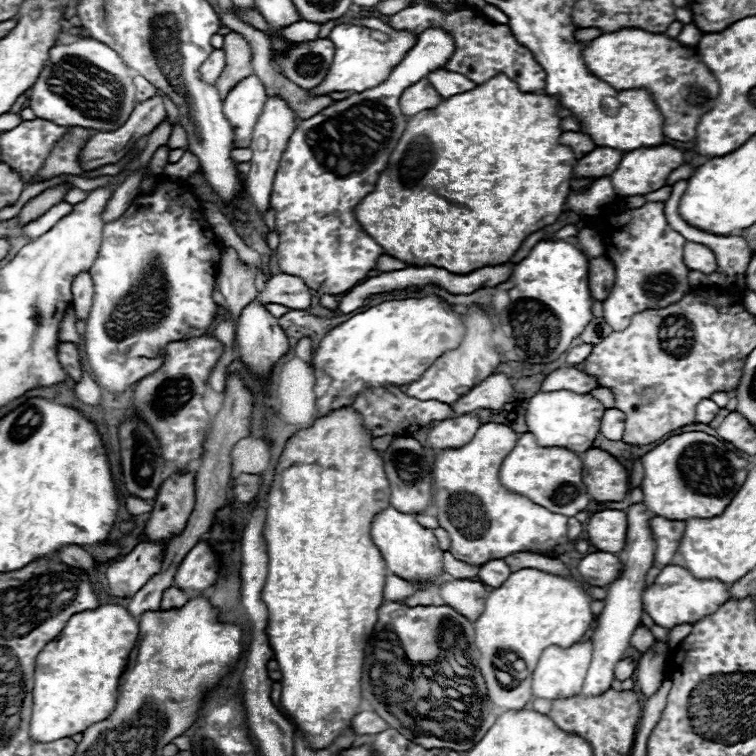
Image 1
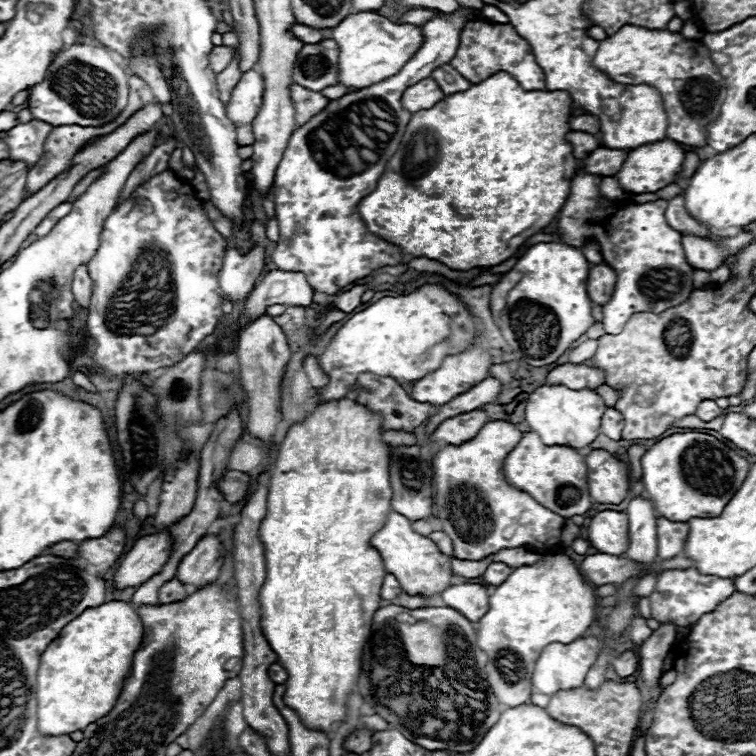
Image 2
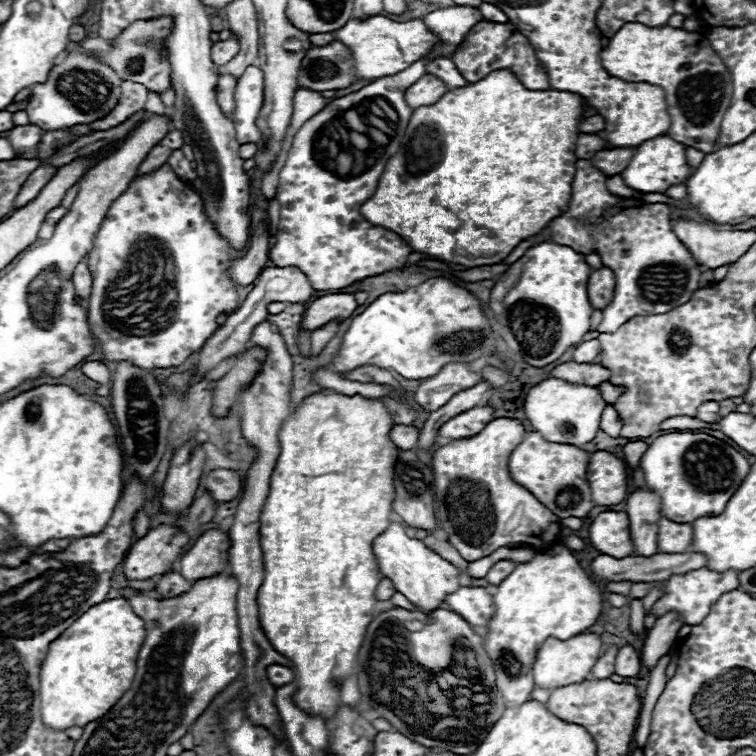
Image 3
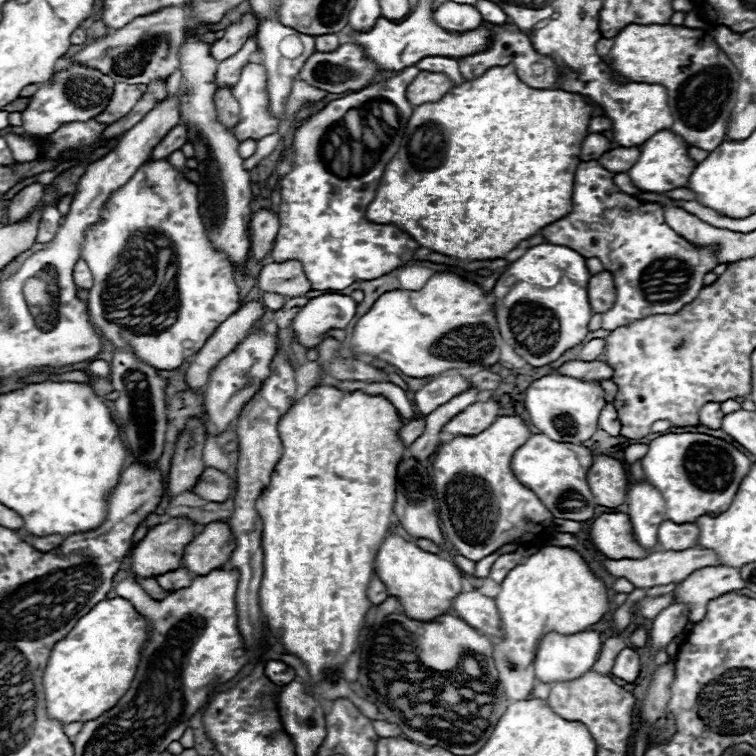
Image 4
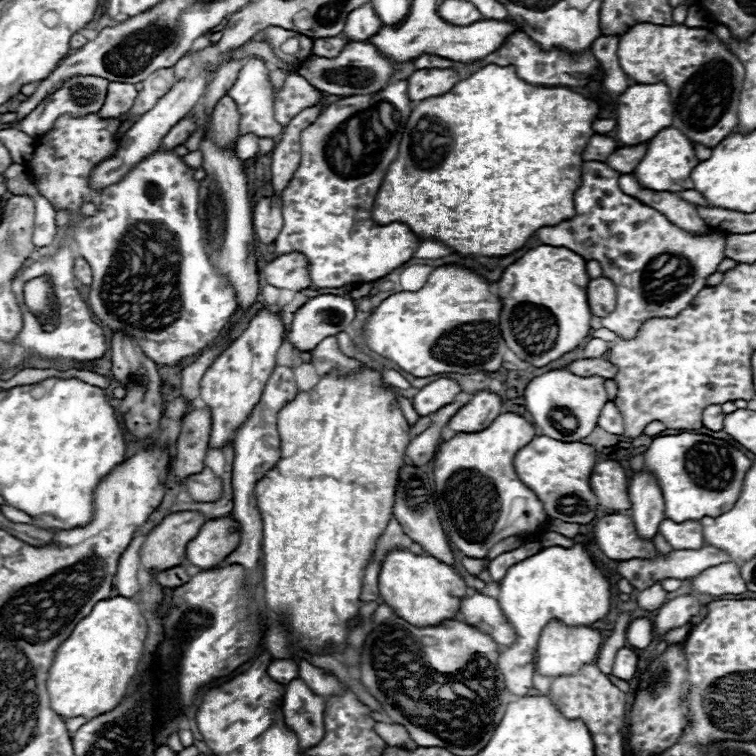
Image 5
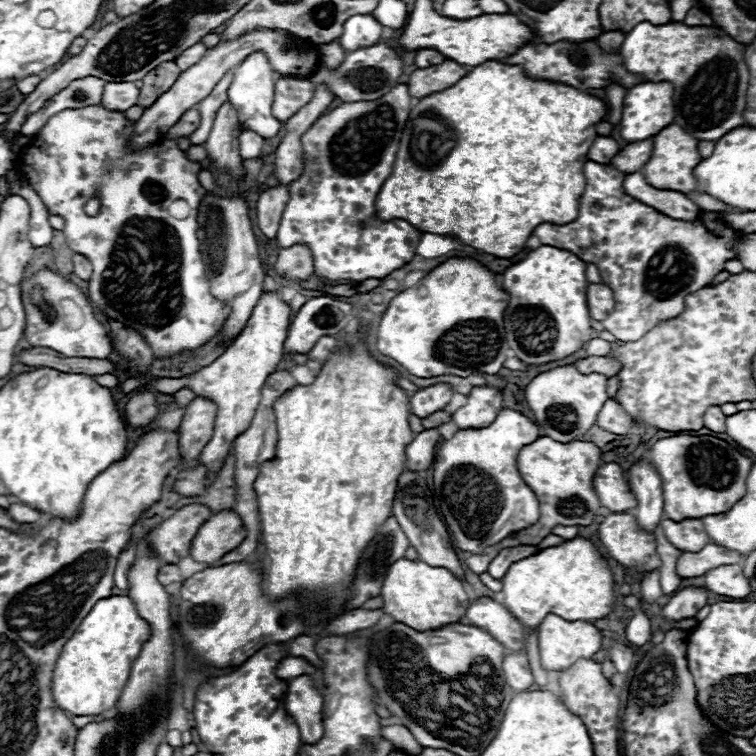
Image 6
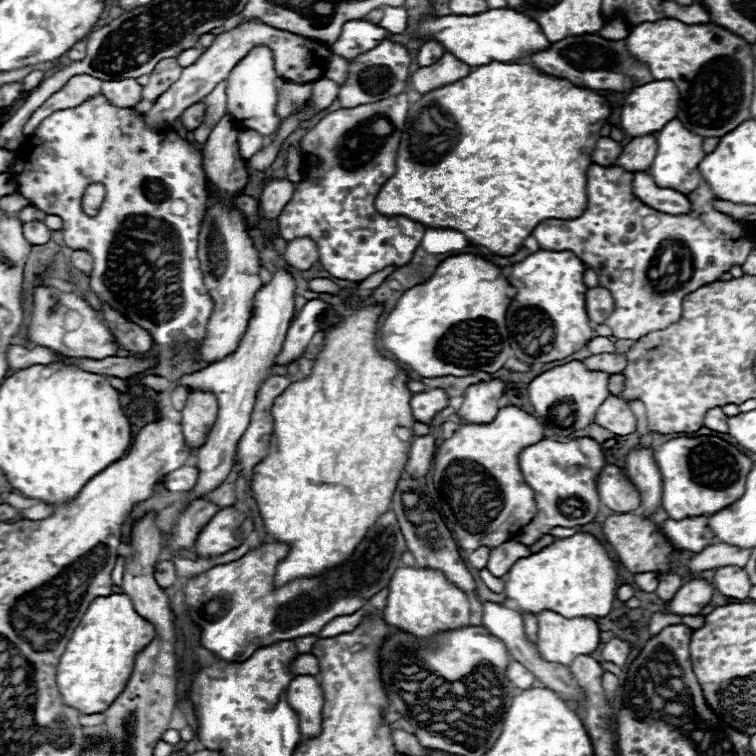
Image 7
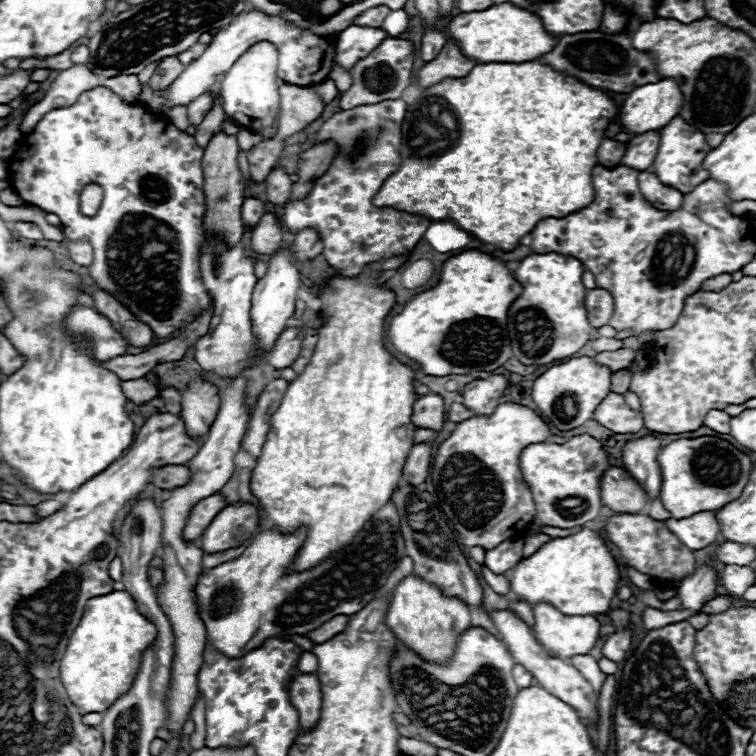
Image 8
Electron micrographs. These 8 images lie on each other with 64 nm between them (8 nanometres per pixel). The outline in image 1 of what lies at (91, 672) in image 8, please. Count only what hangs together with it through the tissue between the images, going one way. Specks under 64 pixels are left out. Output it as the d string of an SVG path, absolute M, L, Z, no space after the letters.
M102 604L96 610L86 610L72 616L62 634L58 634L36 658L34 672L34 706L30 722L30 738L36 742L52 742L78 732L84 732L88 726L108 718L116 708L118 700L118 682L126 670L128 656L138 642L138 620L118 604Z

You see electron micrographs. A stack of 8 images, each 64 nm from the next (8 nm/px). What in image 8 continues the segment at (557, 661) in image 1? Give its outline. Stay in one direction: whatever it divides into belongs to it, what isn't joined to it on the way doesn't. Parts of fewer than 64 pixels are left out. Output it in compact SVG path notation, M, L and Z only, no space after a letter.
M534 604L536 640L560 658L588 654L600 636L600 622L594 616L566 616L552 604Z

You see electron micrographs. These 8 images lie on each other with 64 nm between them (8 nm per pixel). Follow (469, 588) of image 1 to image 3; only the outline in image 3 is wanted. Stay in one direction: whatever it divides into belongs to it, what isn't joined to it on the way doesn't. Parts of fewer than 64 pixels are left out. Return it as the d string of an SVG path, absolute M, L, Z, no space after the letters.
M478 586L458 588L454 594L448 594L446 604L452 612L458 612L470 626L488 628L490 620L494 618L492 596Z

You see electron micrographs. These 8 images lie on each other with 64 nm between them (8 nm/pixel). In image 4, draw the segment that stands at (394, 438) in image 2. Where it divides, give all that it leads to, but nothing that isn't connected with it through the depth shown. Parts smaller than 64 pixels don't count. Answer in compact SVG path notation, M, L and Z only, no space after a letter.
M412 420L412 422L408 422L408 424L400 430L400 438L402 438L404 446L410 446L410 444L424 432L424 428L426 428L426 422L424 422L424 420Z

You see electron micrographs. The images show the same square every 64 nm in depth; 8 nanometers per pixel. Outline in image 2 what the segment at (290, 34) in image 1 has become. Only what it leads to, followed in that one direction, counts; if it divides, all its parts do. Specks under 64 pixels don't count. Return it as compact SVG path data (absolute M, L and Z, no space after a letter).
M294 24L292 32L294 32L304 44L316 44L316 42L322 42L324 38L330 38L328 32L324 32L324 30L314 30L314 28L308 28L308 26L302 26L302 24Z

